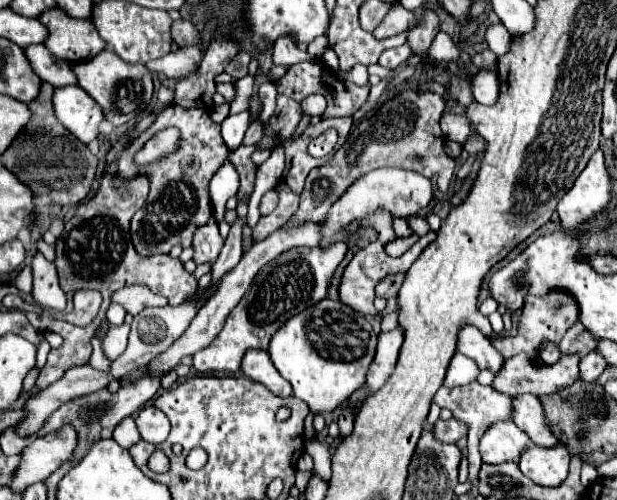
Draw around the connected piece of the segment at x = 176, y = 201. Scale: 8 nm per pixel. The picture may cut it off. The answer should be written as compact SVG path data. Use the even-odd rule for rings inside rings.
M179 106L165 108L165 110L159 114L159 118L151 124L151 128L145 130L139 138L133 140L131 146L129 146L125 152L119 154L119 162L117 162L117 164L119 164L119 174L123 176L123 180L129 180L129 178L133 178L135 174L141 174L141 172L143 172L143 174L149 174L149 180L151 180L149 198L147 198L145 206L143 206L139 212L135 212L135 216L133 216L133 220L131 220L131 242L135 244L135 250L137 250L141 256L155 256L155 254L169 254L173 246L181 246L181 248L191 246L195 228L203 226L203 224L209 220L209 214L211 214L211 212L209 212L209 180L213 178L213 174L215 174L225 162L235 164L235 168L237 168L237 170L243 170L243 172L245 172L245 168L247 168L247 176L251 176L251 180L253 180L253 176L255 176L255 164L251 164L251 152L253 152L253 150L255 150L253 146L241 146L241 148L235 150L235 152L227 152L227 146L225 146L225 142L223 138L221 138L220 124L213 122L209 116L205 116L205 110L183 110L183 108L179 108ZM167 126L173 126L173 128L177 128L177 130L181 132L179 148L177 148L171 156L161 158L161 160L157 160L157 162L153 162L153 164L149 164L149 166L135 166L135 162L133 162L135 153L144 146L147 140L151 140L151 138L155 136L155 132L161 132L161 130L165 130ZM205 156L211 156L211 160L205 162ZM239 158L247 158L247 166L245 166L245 168L239 168L239 166L237 166L237 160L239 160Z

